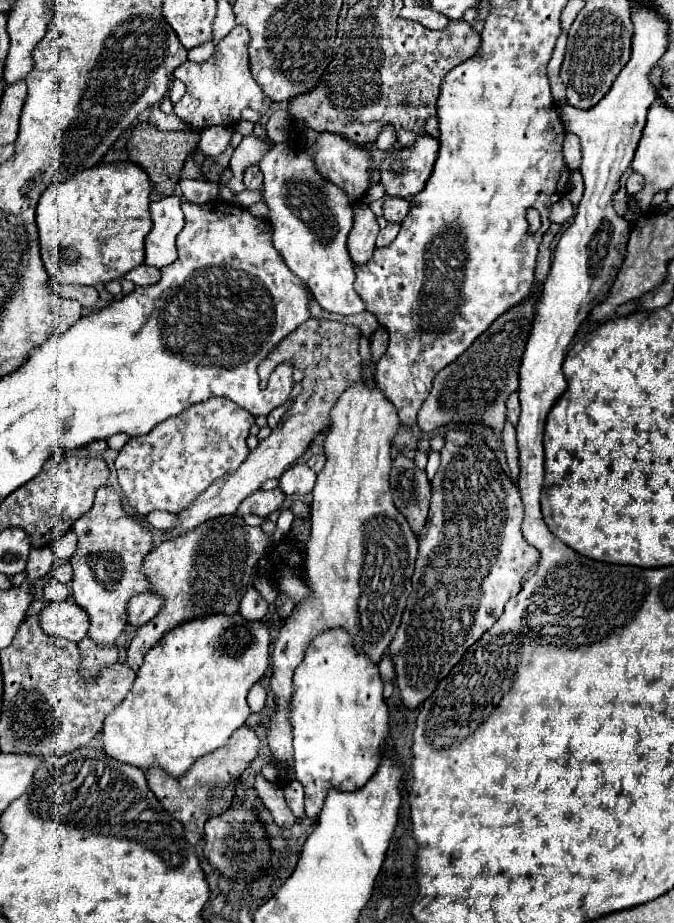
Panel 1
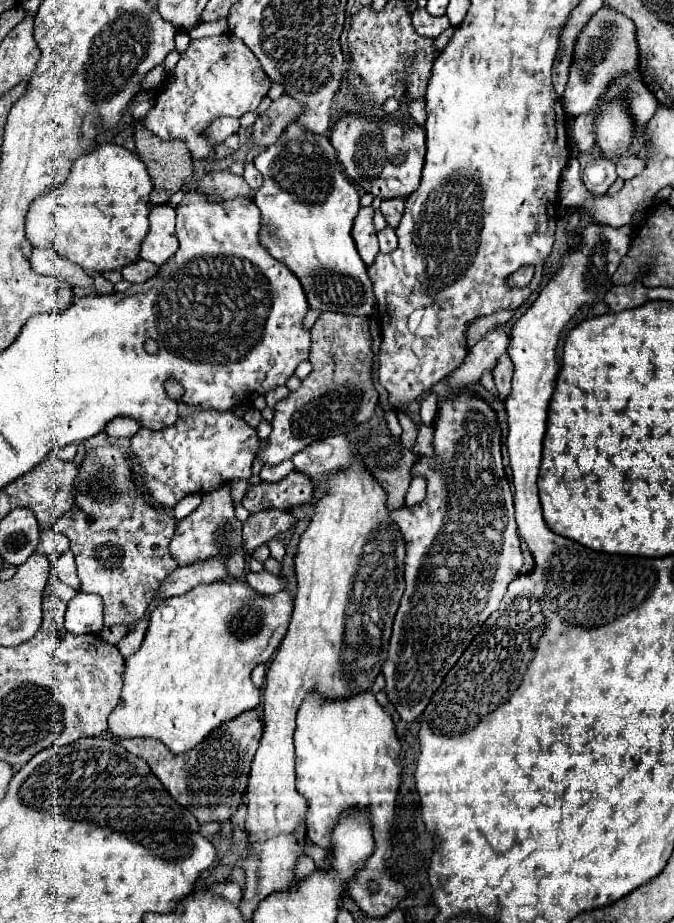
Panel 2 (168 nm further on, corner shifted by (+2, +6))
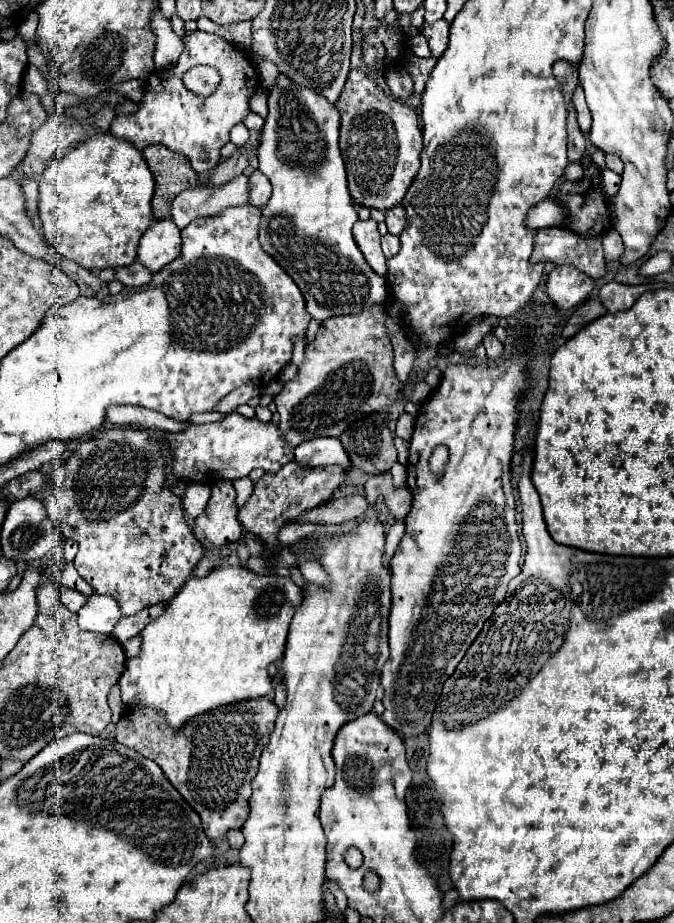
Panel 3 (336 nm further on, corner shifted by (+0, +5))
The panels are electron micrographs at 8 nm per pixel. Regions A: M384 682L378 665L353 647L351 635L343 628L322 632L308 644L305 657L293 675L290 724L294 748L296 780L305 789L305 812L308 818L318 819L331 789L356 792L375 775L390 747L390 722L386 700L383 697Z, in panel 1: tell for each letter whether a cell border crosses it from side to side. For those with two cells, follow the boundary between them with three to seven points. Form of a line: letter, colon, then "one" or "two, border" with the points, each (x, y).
A: one

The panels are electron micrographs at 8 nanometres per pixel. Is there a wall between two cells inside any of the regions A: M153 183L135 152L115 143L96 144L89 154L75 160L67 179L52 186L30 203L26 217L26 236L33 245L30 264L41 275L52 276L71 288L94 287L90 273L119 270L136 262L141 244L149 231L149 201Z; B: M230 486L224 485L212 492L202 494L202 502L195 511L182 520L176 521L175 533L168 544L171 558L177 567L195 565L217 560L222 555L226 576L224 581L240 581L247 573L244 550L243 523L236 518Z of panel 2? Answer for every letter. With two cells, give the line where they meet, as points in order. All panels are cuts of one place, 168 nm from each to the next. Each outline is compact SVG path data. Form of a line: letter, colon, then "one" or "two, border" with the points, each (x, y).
A: two, border (34, 249), (54, 249), (63, 258), (80, 265), (89, 273)
B: one

